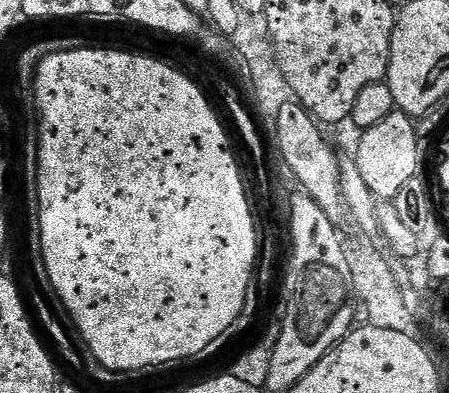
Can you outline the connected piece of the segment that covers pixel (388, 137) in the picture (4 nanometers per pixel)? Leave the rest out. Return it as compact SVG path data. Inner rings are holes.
M396 111L385 115L377 127L369 127L362 130L359 146L353 150L353 156L357 163L357 171L365 178L369 191L379 198L380 202L394 202L395 197L409 183L409 179L420 176L419 146L421 140L415 130L415 121L410 113Z

